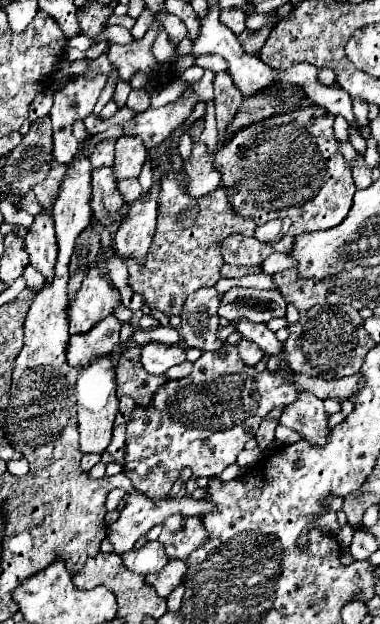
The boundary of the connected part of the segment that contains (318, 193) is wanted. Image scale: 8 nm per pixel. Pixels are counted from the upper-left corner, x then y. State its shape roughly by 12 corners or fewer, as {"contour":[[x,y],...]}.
{"contour":[[301,107],[215,153],[229,201],[289,217],[274,245],[237,233],[225,263],[261,265],[335,227],[357,187],[333,119]]}

